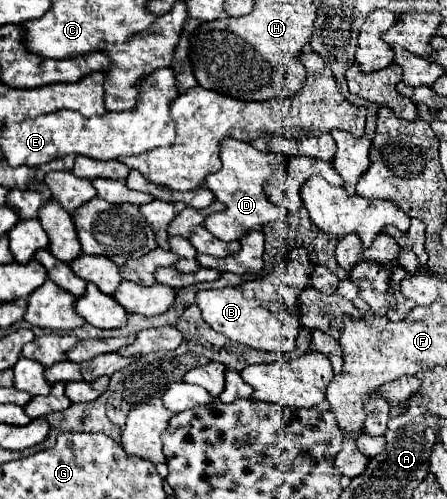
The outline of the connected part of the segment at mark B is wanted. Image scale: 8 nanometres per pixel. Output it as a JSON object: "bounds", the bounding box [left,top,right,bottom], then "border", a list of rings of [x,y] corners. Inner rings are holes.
{"bounds":[196,247,314,351],"border":[[[304,247],[292,249],[286,257],[285,268],[276,266],[266,276],[246,281],[238,287],[226,287],[226,289],[212,289],[212,291],[198,291],[196,305],[202,311],[204,321],[224,337],[248,345],[252,349],[260,351],[292,351],[296,347],[296,335],[300,329],[298,323],[298,311],[296,311],[296,299],[298,295],[308,287],[310,283],[310,271],[314,265],[308,259],[308,251]],[[276,300],[282,308],[278,313],[270,311],[270,301]]]}

